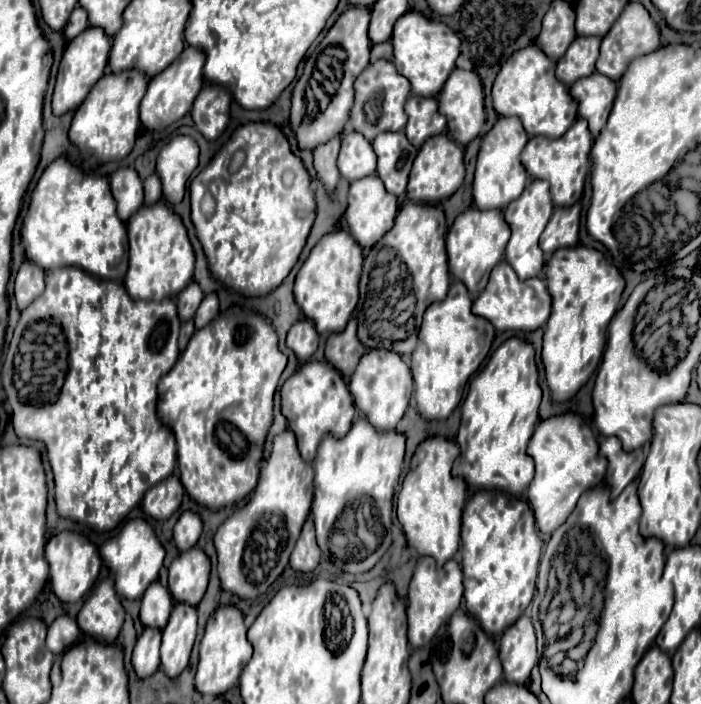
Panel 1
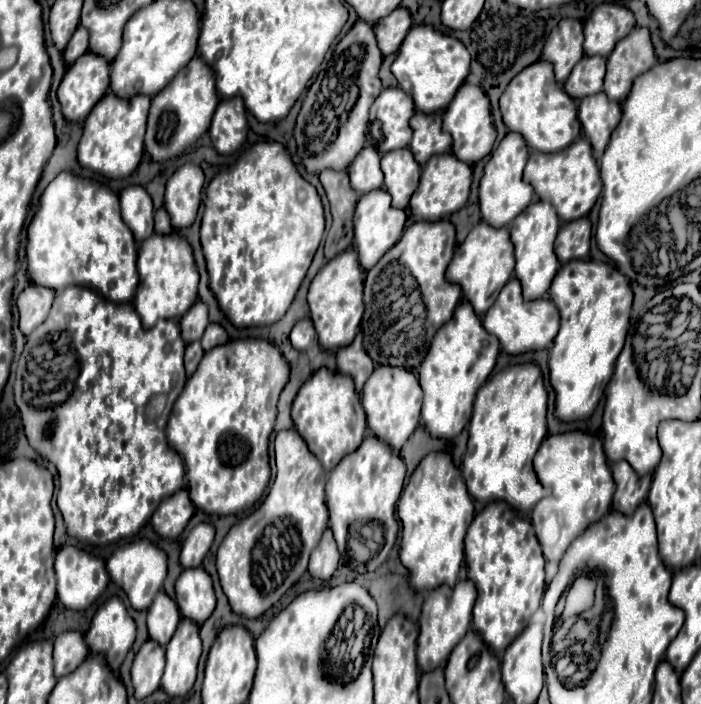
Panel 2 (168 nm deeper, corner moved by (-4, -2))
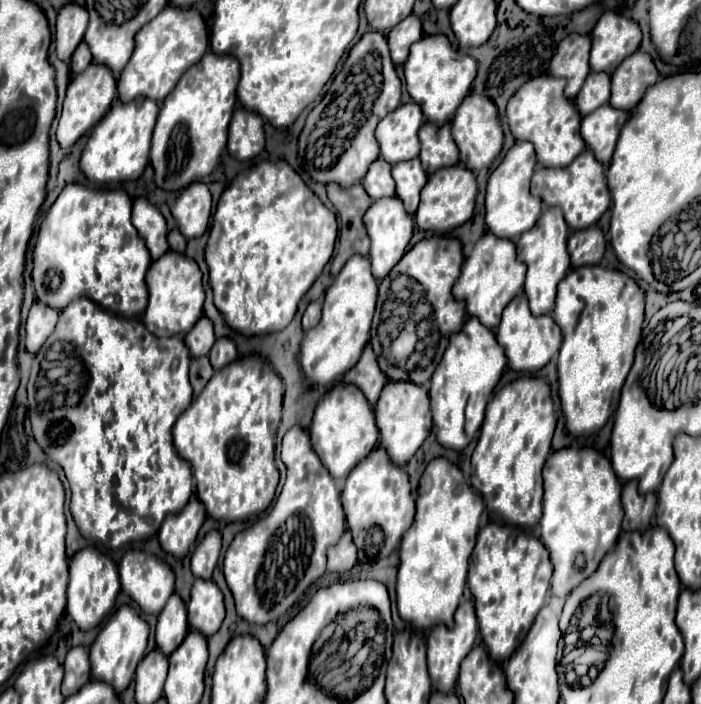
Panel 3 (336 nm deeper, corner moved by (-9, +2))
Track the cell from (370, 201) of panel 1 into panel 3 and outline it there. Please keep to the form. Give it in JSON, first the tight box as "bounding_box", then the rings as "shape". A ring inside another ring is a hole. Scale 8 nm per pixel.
{"bounding_box":[363,196,415,278],"shape":[[[391,196],[391,198],[381,198],[381,200],[375,200],[369,210],[365,212],[363,216],[363,222],[365,222],[365,228],[367,228],[367,234],[369,234],[369,240],[371,240],[371,248],[369,248],[369,260],[371,260],[371,268],[373,268],[373,276],[375,278],[385,278],[389,274],[389,270],[401,260],[401,256],[405,254],[407,246],[409,246],[409,240],[413,236],[413,228],[415,228],[415,222],[413,218],[405,212],[401,200],[397,196]]]}

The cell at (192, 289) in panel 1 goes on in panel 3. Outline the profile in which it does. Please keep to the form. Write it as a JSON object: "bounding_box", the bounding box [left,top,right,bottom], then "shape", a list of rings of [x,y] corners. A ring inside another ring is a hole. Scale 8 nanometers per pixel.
{"bounding_box":[183,316,215,356],"shape":[[[201,316],[201,320],[197,320],[197,328],[193,328],[193,332],[189,332],[189,336],[185,336],[183,340],[189,346],[191,356],[209,354],[213,342],[215,342],[213,322],[207,316]]]}

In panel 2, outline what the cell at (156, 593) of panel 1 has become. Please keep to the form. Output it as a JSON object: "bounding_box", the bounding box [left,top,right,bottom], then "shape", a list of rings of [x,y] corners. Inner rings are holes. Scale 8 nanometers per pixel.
{"bounding_box":[148,592,182,646],"shape":[[[158,592],[156,600],[152,602],[152,608],[148,608],[150,640],[158,642],[160,646],[166,646],[174,636],[180,620],[182,616],[176,602],[166,592]]]}

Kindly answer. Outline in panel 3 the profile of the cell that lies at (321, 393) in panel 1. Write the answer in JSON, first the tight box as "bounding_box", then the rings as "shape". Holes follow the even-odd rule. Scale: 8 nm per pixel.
{"bounding_box":[309,384,379,478],"shape":[[[335,384],[327,390],[315,406],[313,420],[309,426],[309,436],[313,450],[329,470],[333,478],[345,478],[349,470],[363,460],[377,444],[379,430],[375,426],[375,416],[371,404],[365,400],[363,392],[353,384]]]}

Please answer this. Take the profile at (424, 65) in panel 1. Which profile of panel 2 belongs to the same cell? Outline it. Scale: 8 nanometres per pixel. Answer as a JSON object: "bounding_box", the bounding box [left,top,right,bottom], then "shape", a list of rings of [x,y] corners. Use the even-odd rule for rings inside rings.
{"bounding_box":[392,26,470,114],"shape":[[[414,26],[392,64],[392,74],[396,76],[400,88],[412,94],[416,110],[424,114],[434,114],[448,108],[456,90],[464,84],[468,70],[470,52],[466,50],[466,46],[460,40],[434,30],[432,26]]]}

